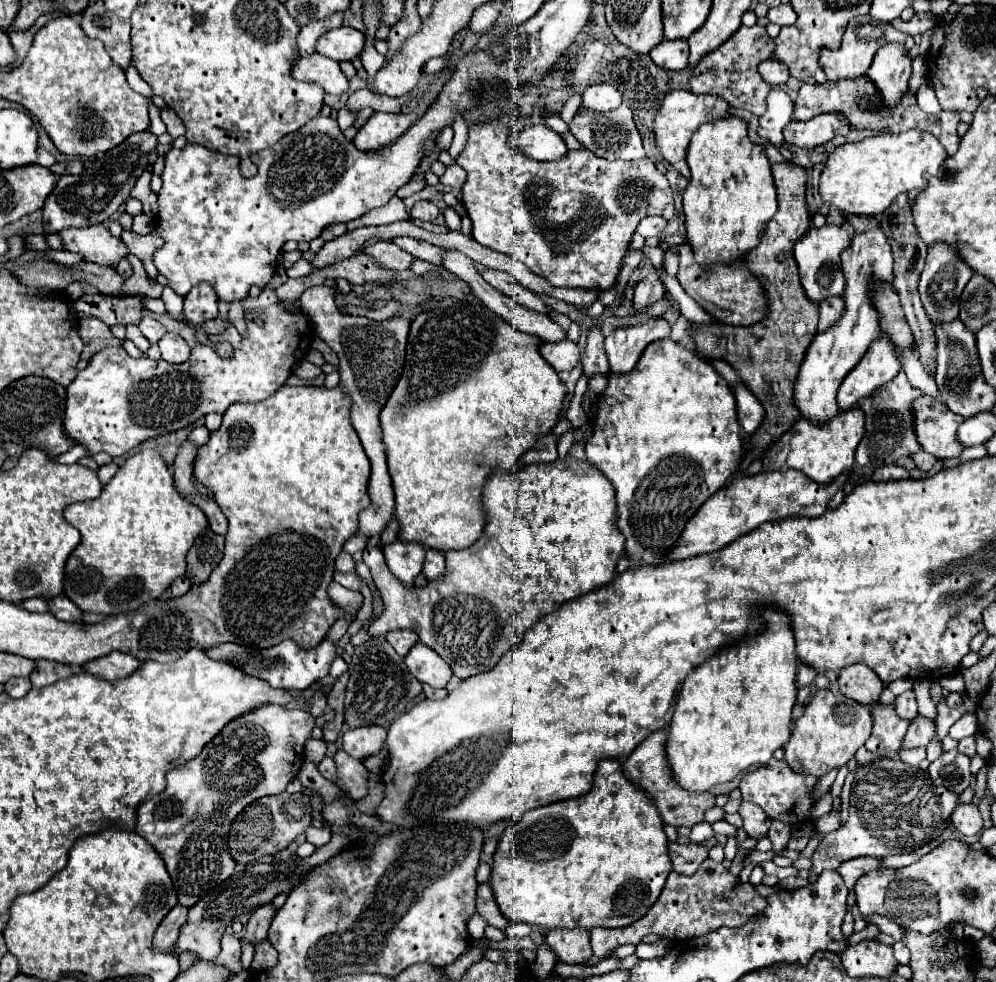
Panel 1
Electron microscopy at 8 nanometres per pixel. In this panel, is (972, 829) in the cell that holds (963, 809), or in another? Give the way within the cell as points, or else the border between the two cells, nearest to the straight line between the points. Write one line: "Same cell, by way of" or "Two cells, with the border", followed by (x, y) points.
Same cell, by way of (975, 826)

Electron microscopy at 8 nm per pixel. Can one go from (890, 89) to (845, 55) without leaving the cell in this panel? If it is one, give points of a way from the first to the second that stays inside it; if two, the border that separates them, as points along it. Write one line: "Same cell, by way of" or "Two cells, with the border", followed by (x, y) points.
Two cells, with the border (866, 74), (866, 72), (869, 71), (870, 66), (872, 65), (875, 53), (884, 44), (895, 42), (903, 44), (907, 48)

